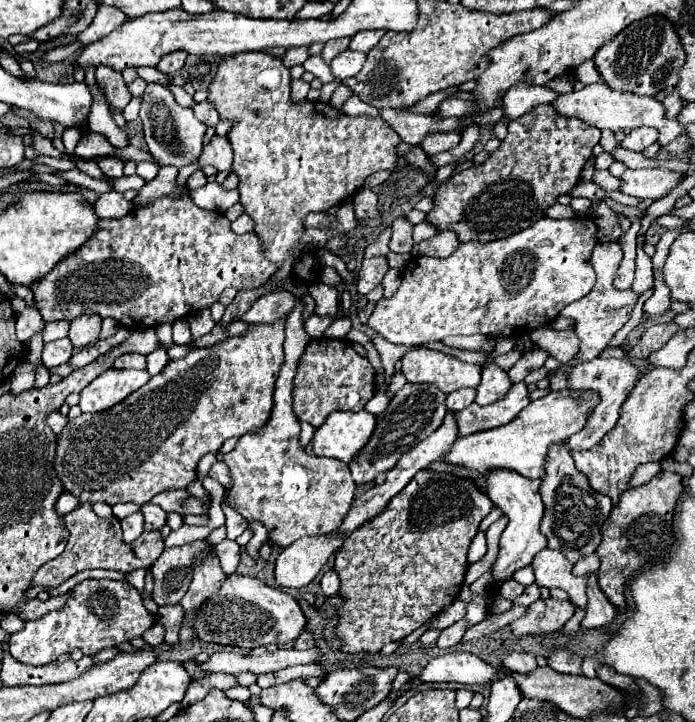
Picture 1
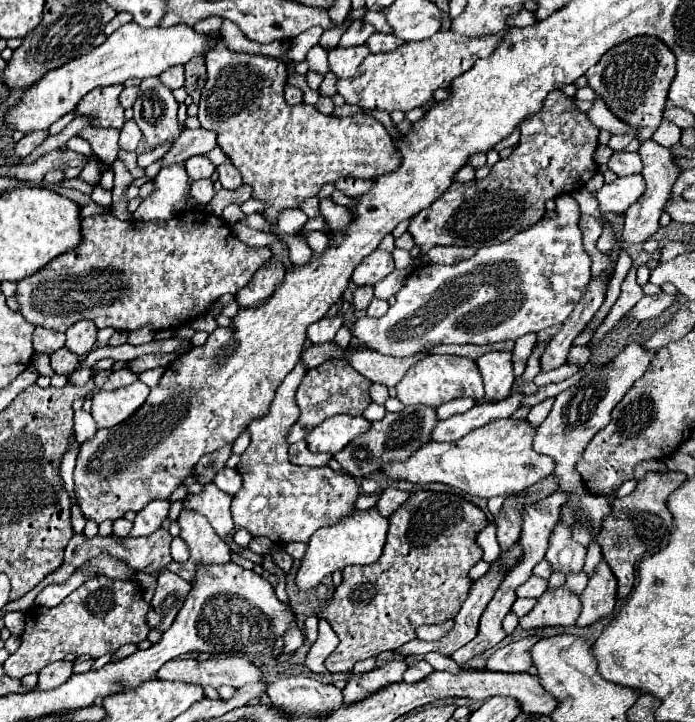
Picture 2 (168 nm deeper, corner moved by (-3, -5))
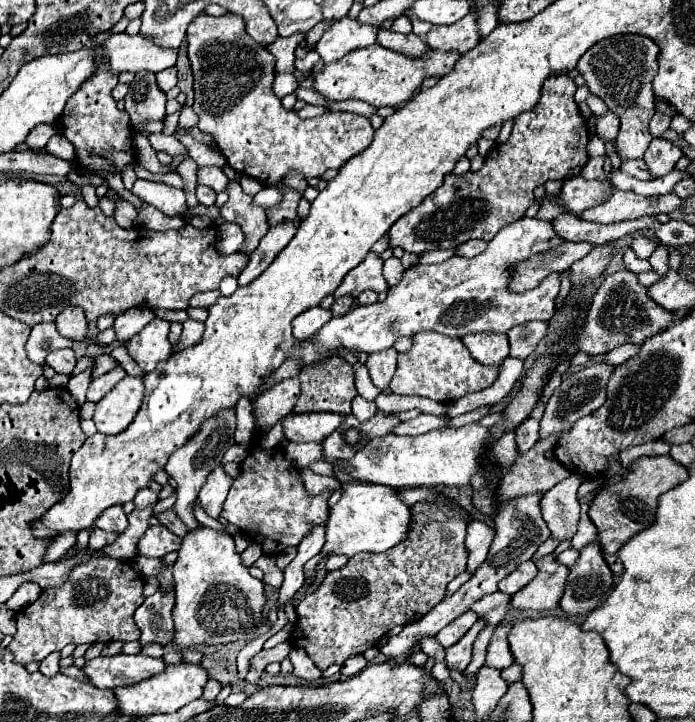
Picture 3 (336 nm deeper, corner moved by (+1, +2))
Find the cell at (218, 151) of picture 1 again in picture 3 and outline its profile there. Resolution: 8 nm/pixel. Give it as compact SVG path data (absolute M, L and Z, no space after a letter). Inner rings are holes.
M228 182L226 192L230 200L222 206L222 220L236 222L242 228L244 244L240 246L238 252L250 256L270 228L266 220L266 212L260 206L252 206L252 196L244 194L238 182Z

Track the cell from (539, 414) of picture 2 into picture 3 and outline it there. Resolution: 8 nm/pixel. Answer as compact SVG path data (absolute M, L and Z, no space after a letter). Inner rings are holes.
M528 418L516 430L518 452L528 452L536 444L536 440L538 440L538 422L534 418Z

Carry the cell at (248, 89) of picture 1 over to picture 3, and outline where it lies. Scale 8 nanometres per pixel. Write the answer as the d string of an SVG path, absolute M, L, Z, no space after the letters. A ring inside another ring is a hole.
M226 12L224 16L196 16L188 30L188 58L194 74L194 112L200 116L198 128L212 134L226 162L244 176L258 178L262 184L272 186L280 182L288 170L302 170L306 178L322 176L328 168L340 168L352 156L366 150L374 138L374 128L368 118L348 112L326 112L316 118L302 120L294 110L284 110L276 94L272 92L274 80L274 56L254 38L248 36L244 20L236 14Z

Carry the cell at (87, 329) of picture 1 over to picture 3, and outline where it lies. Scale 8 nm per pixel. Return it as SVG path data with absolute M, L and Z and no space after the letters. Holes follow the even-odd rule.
M66 306L56 318L56 328L64 338L84 340L88 334L88 322L84 310L80 310L80 306Z

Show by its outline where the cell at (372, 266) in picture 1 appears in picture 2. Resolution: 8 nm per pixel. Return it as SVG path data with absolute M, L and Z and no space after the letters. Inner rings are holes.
M370 285L358 287L358 289L356 289L356 293L354 293L354 299L352 299L352 303L354 303L354 309L356 309L356 311L360 311L360 309L366 309L366 307L370 305L372 297L374 297L374 287L370 287Z

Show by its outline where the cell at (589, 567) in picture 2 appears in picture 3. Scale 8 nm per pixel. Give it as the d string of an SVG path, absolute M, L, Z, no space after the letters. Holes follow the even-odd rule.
M586 498L580 500L580 508L582 508L582 512L580 512L580 522L578 522L578 532L572 538L572 546L576 550L580 550L588 542L596 540L596 528L594 528L594 524L588 518L588 502L586 502Z

